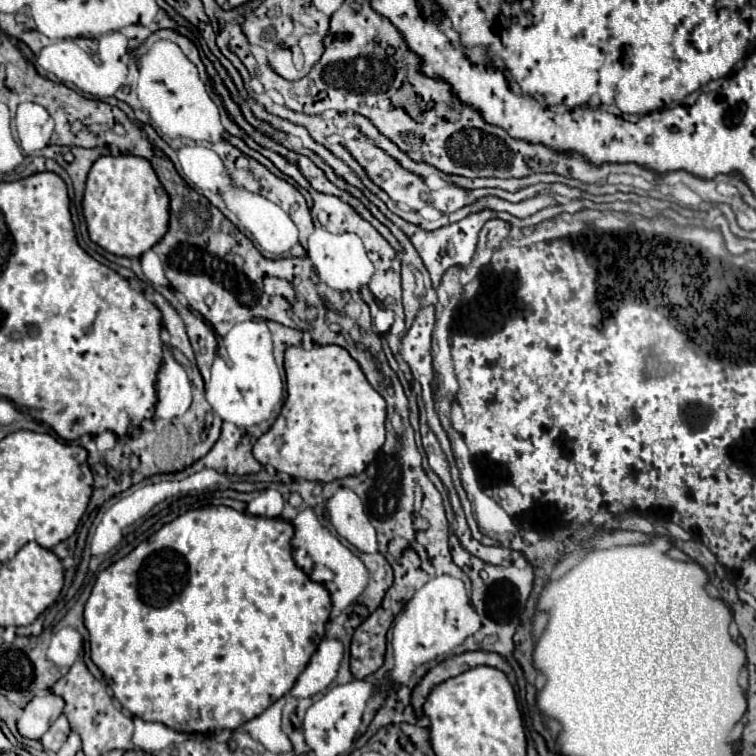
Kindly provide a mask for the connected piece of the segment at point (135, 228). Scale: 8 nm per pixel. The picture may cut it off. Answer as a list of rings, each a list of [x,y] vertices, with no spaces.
[[[99,157],[87,177],[83,215],[91,241],[119,257],[141,257],[169,229],[169,195],[143,157]]]

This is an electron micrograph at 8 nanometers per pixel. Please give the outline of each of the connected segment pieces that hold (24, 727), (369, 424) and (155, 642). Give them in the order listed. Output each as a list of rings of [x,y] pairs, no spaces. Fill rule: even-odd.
[[[35,695],[17,719],[19,735],[25,739],[41,739],[41,735],[53,725],[53,721],[63,713],[63,699],[49,695]]]
[[[315,345],[313,349],[289,347],[285,351],[287,373],[287,401],[281,415],[271,429],[257,439],[253,455],[261,465],[271,465],[279,473],[287,473],[295,479],[309,481],[335,481],[351,475],[359,475],[373,461],[375,453],[385,443],[385,399],[369,385],[357,361],[339,345]]]
[[[203,507],[187,511],[171,523],[163,525],[153,537],[137,545],[129,555],[103,569],[95,581],[95,587],[85,603],[85,627],[89,631],[91,661],[101,669],[107,685],[113,689],[115,699],[125,711],[143,721],[159,721],[175,731],[215,735],[217,731],[237,731],[247,721],[261,715],[269,705],[281,699],[297,681],[299,673],[307,667],[317,643],[325,635],[325,625],[331,613],[329,591],[311,581],[291,557],[293,525],[285,519],[261,519],[247,513],[239,513],[231,507]]]

